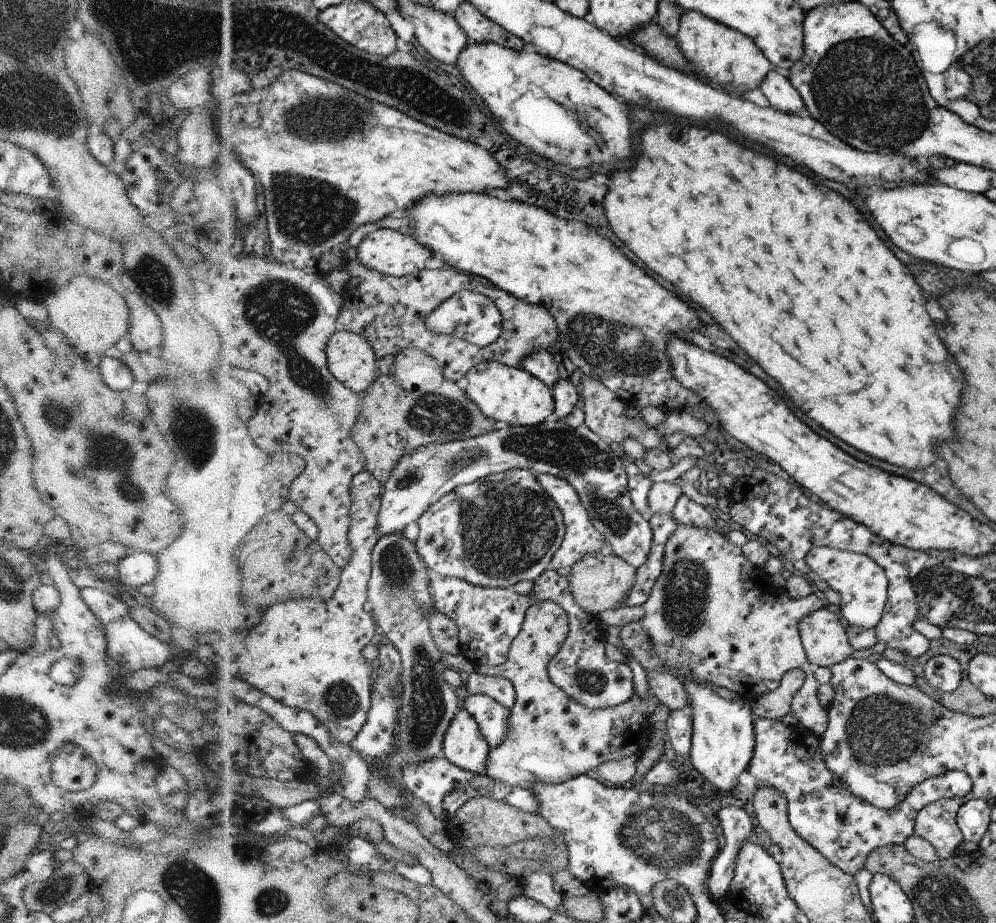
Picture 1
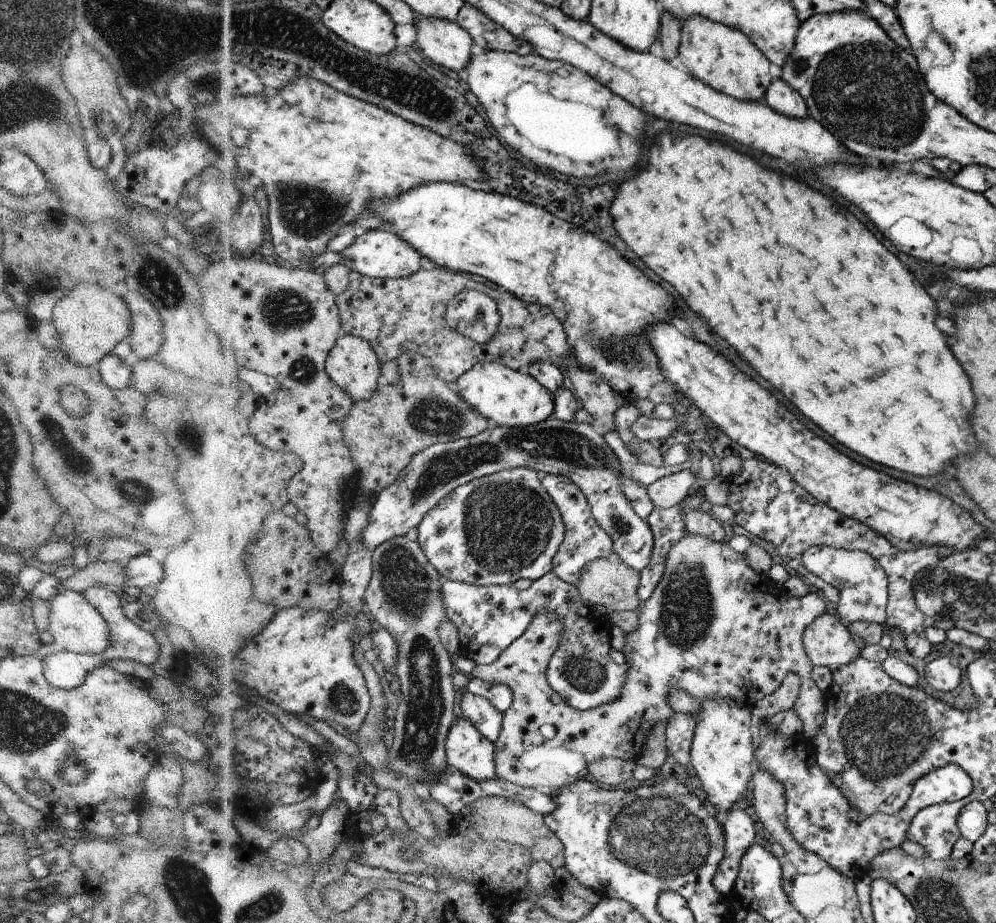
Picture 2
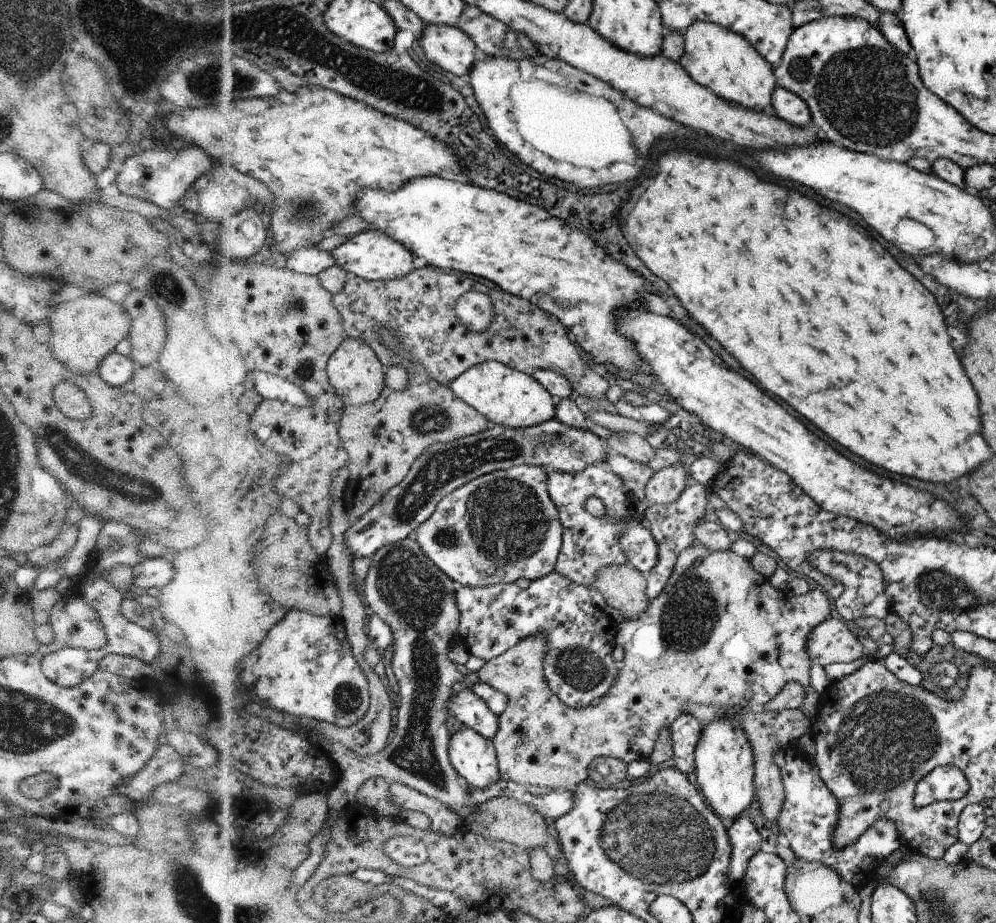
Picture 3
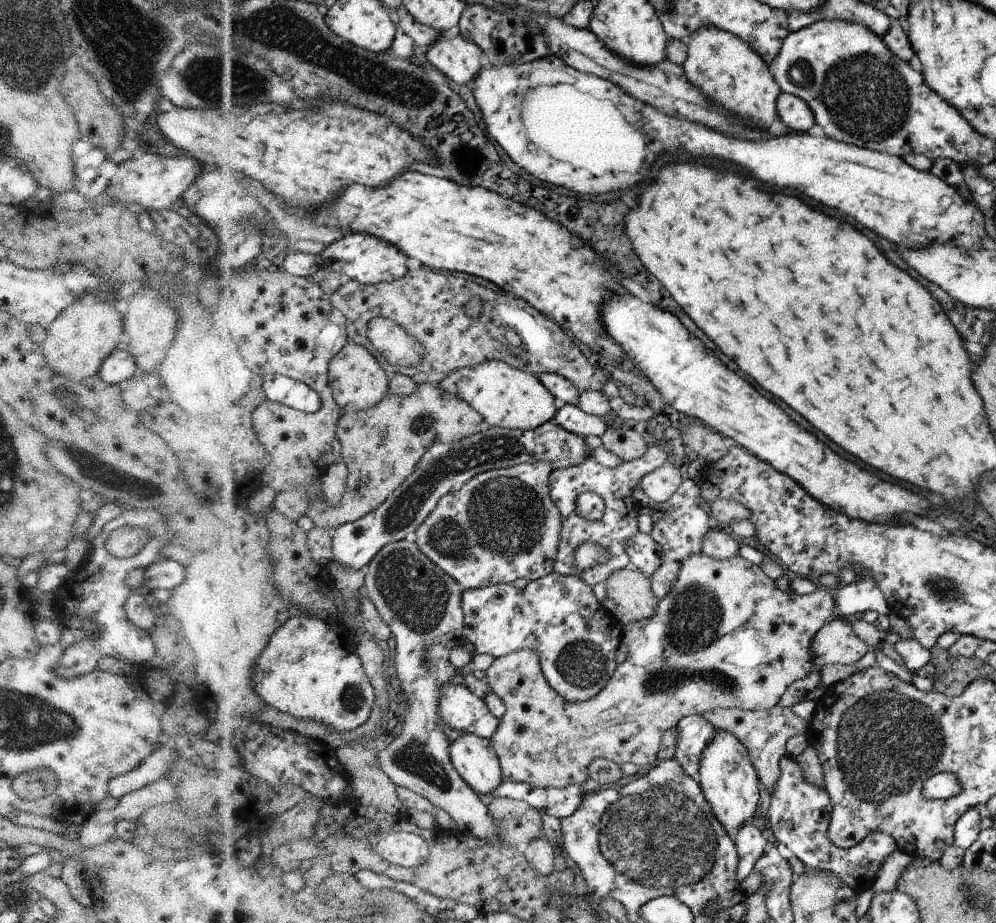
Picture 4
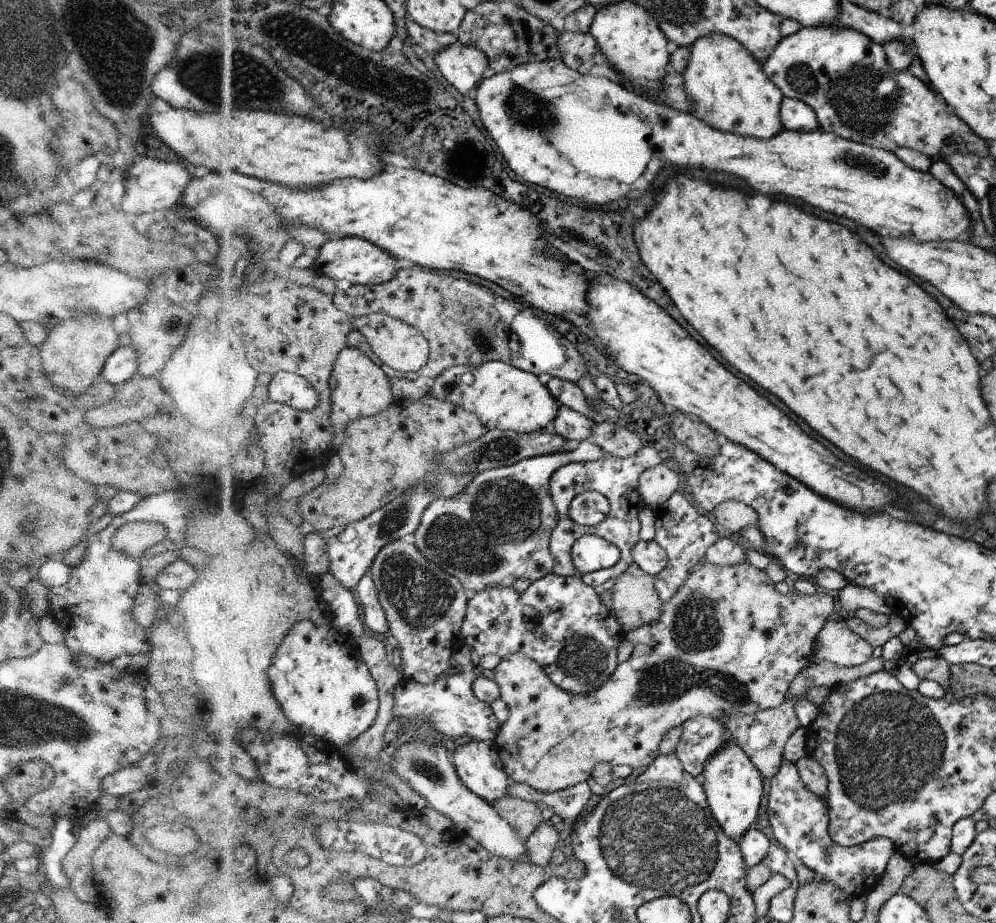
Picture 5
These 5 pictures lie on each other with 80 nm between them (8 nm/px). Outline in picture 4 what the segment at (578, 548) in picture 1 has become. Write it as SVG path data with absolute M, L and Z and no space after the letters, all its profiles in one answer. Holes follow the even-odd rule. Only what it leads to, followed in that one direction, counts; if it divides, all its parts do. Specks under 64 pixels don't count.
M649 446L644 457L625 461L617 467L605 467L602 463L588 457L577 467L561 465L554 468L552 476L549 477L549 493L552 495L552 500L556 503L558 510L561 511L562 522L564 522L561 528L560 548L557 550L556 563L553 566L554 572L560 573L564 576L580 576L584 582L589 583L589 585L593 587L595 584L598 584L598 582L606 582L606 580L608 580L614 572L624 569L626 565L629 565L631 560L629 559L629 554L626 552L626 546L628 546L630 538L634 538L640 530L641 520L636 520L636 514L644 514L644 512L634 512L636 509L641 511L644 510L643 507L632 498L632 488L634 488L634 484L638 484L640 482L641 478L645 474L652 472L653 469L661 467L664 463L670 462L672 459L673 457L671 457L670 454L660 449L658 446ZM584 492L596 492L598 496L602 497L606 506L606 510L602 518L595 521L589 521L576 514L576 511L574 511L576 510L576 498L578 498L580 494L584 494ZM586 541L590 541L604 547L611 557L607 560L606 564L594 565L592 568L586 569L585 571L582 571L581 574L578 574L575 563L576 549L577 546L580 546L580 544L585 543Z

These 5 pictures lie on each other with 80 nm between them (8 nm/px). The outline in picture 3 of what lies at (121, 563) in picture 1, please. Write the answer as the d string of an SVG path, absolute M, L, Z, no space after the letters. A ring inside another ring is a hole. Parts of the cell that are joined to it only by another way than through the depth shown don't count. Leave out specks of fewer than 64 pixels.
M151 558L144 559L132 567L134 586L144 588L161 589L166 586L174 576L172 563L166 559Z

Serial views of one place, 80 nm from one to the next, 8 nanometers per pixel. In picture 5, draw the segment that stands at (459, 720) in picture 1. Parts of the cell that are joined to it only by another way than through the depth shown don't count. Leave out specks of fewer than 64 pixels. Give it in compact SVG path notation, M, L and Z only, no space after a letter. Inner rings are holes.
M487 741L468 742L453 753L462 782L491 805L508 795L509 776L496 747Z

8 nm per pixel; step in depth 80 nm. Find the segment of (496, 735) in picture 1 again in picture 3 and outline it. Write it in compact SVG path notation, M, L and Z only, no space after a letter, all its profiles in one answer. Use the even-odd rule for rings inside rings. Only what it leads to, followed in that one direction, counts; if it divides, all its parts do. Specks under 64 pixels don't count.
M472 689L455 694L449 707L464 726L472 727L487 739L493 739L500 730L500 716Z

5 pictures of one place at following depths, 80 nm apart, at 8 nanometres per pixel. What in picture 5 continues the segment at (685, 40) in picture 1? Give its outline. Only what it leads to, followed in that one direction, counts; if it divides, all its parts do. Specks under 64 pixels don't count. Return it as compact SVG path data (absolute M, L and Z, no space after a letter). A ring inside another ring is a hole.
M714 33L697 38L689 47L685 71L685 89L693 100L693 114L711 127L745 137L767 139L780 128L784 94L765 73L762 62L738 39Z

